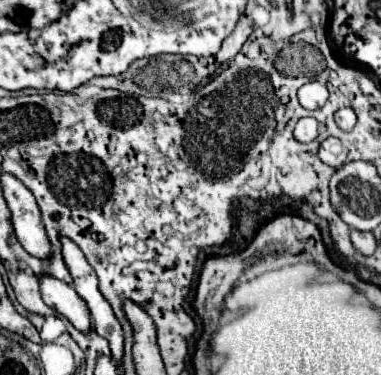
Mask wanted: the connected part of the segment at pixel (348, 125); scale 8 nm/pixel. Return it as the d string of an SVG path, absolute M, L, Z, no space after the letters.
M339 108L339 110L335 112L335 124L337 124L341 130L345 130L345 132L349 132L349 130L355 126L355 120L357 120L357 116L355 116L353 108Z

